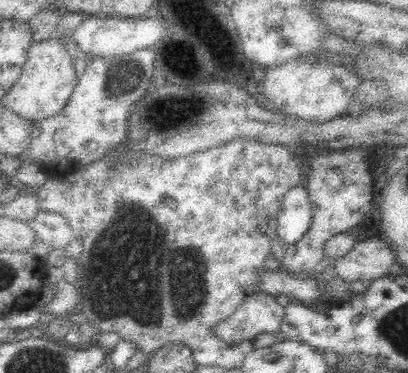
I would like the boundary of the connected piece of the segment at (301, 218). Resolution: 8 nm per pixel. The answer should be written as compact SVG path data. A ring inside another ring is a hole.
M306 185L290 189L277 214L276 238L294 246L304 238L311 222L312 211Z

